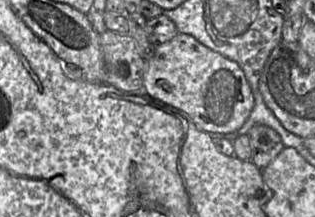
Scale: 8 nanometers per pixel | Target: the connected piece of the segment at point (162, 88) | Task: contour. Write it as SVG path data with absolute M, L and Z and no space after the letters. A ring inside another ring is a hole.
M179 32L171 40L156 44L152 57L145 61L143 90L187 115L199 130L207 133L238 130L254 107L251 87L240 66L190 34Z

